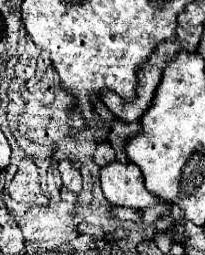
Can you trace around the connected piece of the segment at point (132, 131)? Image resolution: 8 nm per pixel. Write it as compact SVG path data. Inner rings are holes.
M115 120L111 126L109 126L109 144L113 146L115 154L117 154L117 160L119 162L131 162L127 158L127 142L141 132L141 124L123 124L121 120Z

